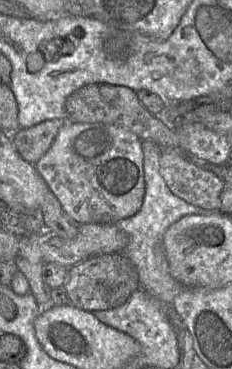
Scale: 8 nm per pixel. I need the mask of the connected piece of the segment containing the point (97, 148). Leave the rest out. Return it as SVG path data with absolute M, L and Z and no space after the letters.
M67 121L58 131L49 150L34 166L62 209L79 224L117 224L135 215L141 208L145 194L141 139L127 128L107 123Z

